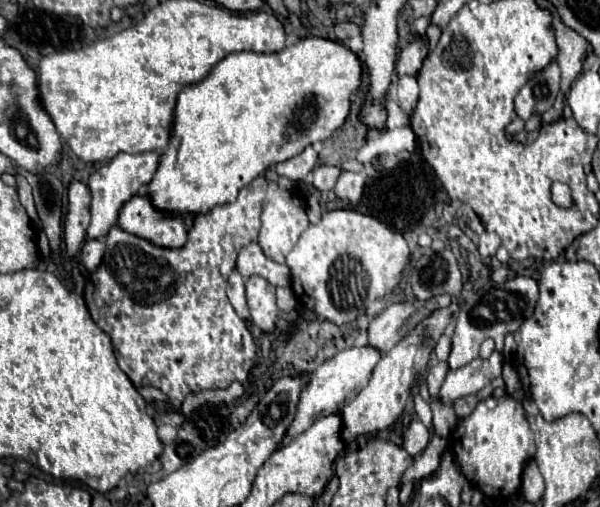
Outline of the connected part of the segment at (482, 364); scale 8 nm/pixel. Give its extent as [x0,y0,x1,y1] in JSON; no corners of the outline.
[440,351,504,401]

